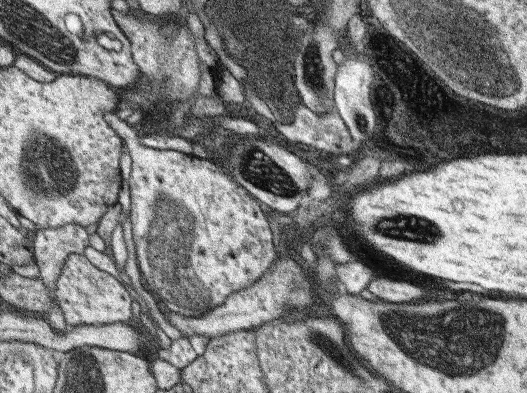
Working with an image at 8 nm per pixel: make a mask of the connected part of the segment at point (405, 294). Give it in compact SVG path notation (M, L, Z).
M376 277L370 282L369 291L389 303L409 303L410 300L426 296L420 284L410 284L402 280L390 280L390 278Z

